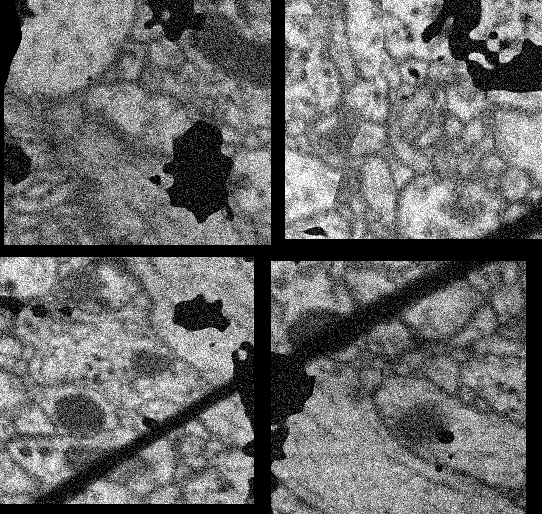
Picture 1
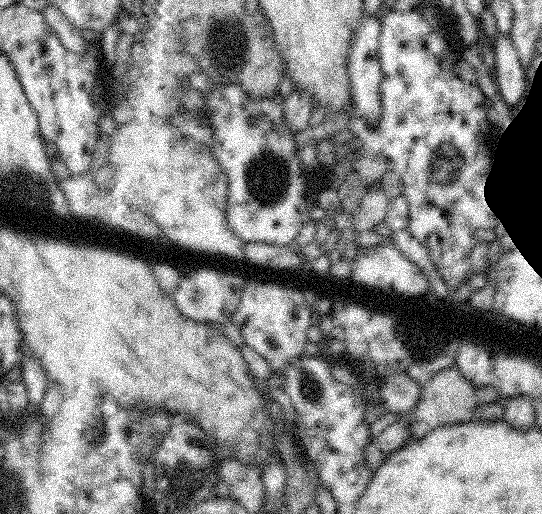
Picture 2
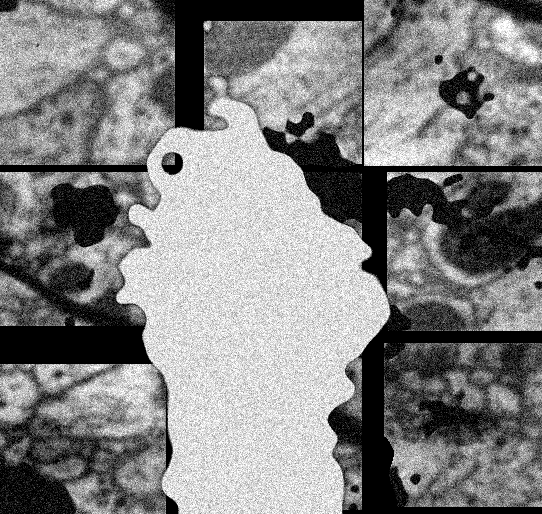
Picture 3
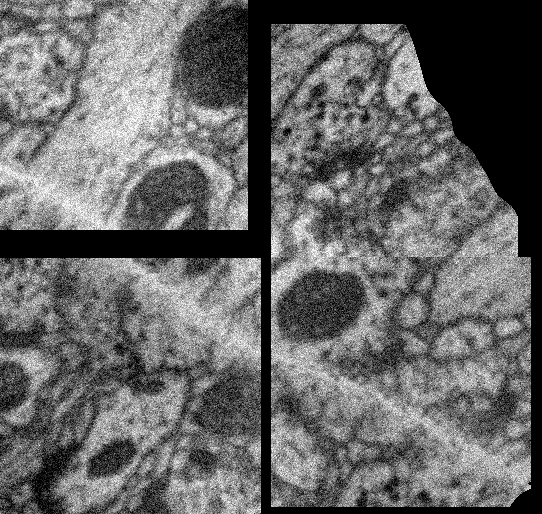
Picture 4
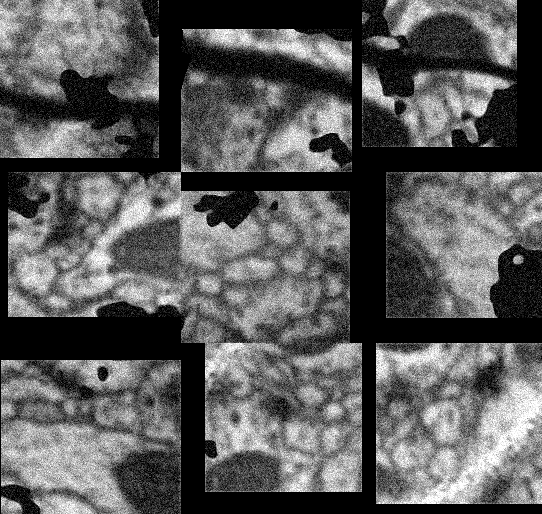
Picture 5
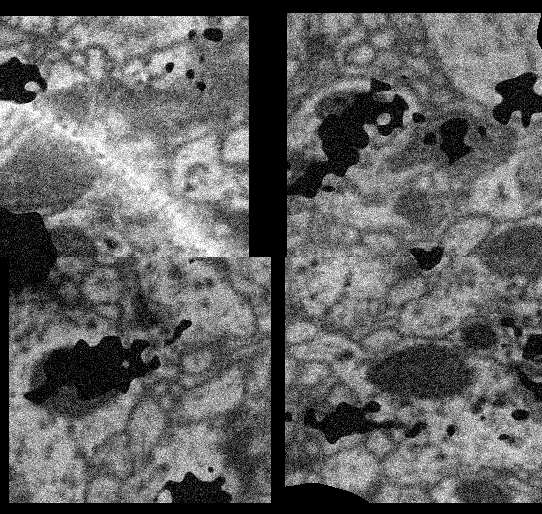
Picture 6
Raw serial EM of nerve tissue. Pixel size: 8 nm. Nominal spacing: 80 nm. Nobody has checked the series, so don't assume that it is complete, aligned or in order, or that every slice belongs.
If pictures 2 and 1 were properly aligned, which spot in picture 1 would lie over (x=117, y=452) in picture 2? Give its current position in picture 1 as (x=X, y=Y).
(x=128, y=349)

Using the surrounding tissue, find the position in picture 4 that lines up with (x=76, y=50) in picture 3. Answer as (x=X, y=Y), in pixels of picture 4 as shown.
(x=441, y=300)

